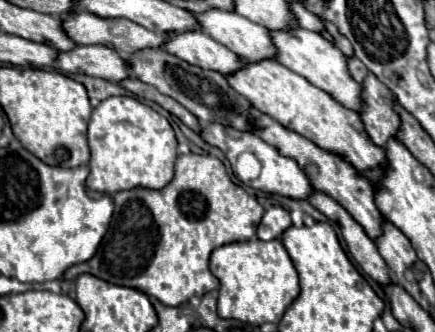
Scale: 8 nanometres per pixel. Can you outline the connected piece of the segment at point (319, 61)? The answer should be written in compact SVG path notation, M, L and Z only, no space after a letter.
M304 28L270 30L270 38L272 38L272 46L276 48L274 60L278 60L286 68L294 70L296 74L304 76L314 86L330 92L338 102L346 104L346 108L360 110L360 106L362 106L362 102L360 102L362 86L350 78L348 68L346 68L346 58L332 42L322 38L318 32L310 32L310 30L304 30Z

